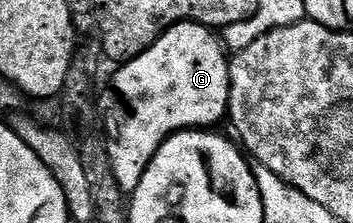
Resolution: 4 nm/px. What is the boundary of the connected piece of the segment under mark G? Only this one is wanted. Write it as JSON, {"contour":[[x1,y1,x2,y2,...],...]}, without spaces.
{"contour":[[176,23,166,31,155,44,152,45,145,53,141,53,135,59,130,59,128,63,122,64,118,68,119,72,115,75,115,88,107,91,101,97,101,127,105,132,105,140,109,161,112,163,113,175,117,179,117,185,124,193,133,193,137,189,137,185,141,181,141,177,145,173,145,169,149,165,149,161,153,161,153,157,157,153,157,149,161,149,161,145,171,135,176,135,179,131,194,131,196,129,215,129,218,123,228,118,229,108,231,105,231,64,229,62,228,52,223,52,221,44,215,40,216,32,210,27,202,27,200,23]]}

